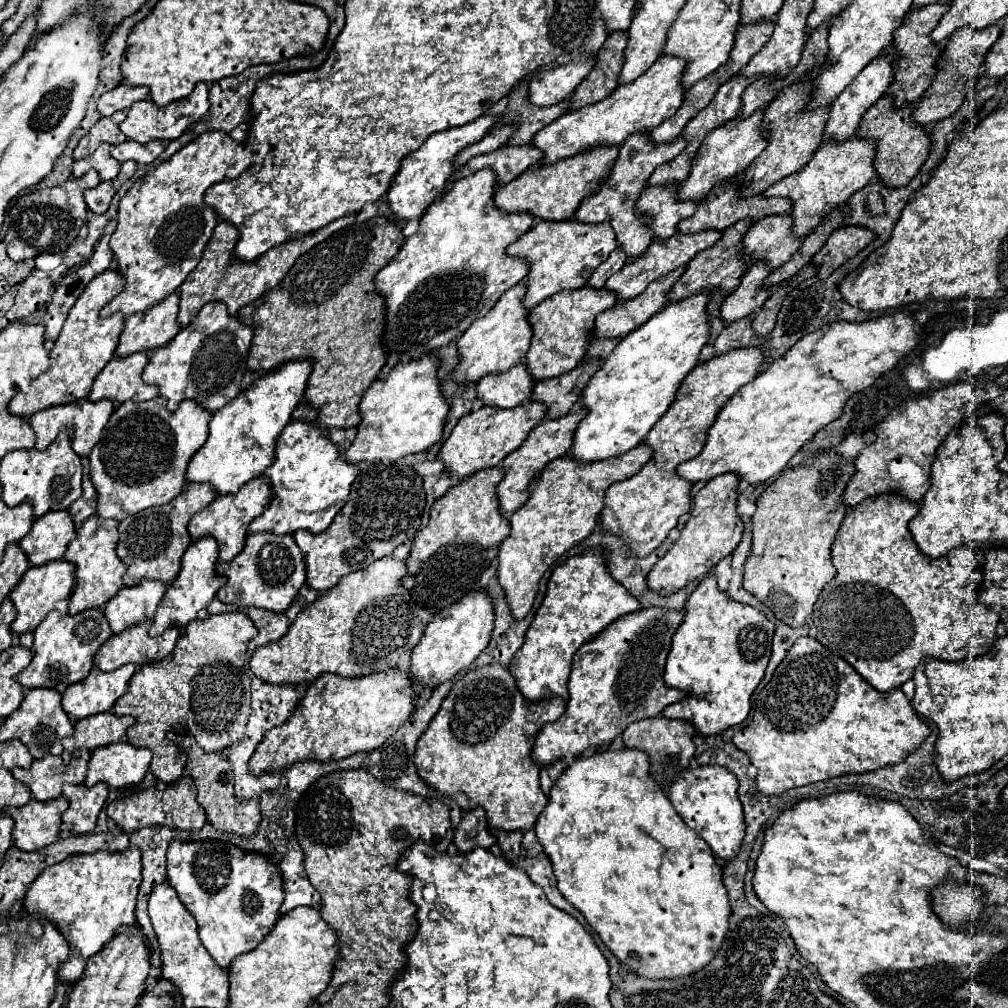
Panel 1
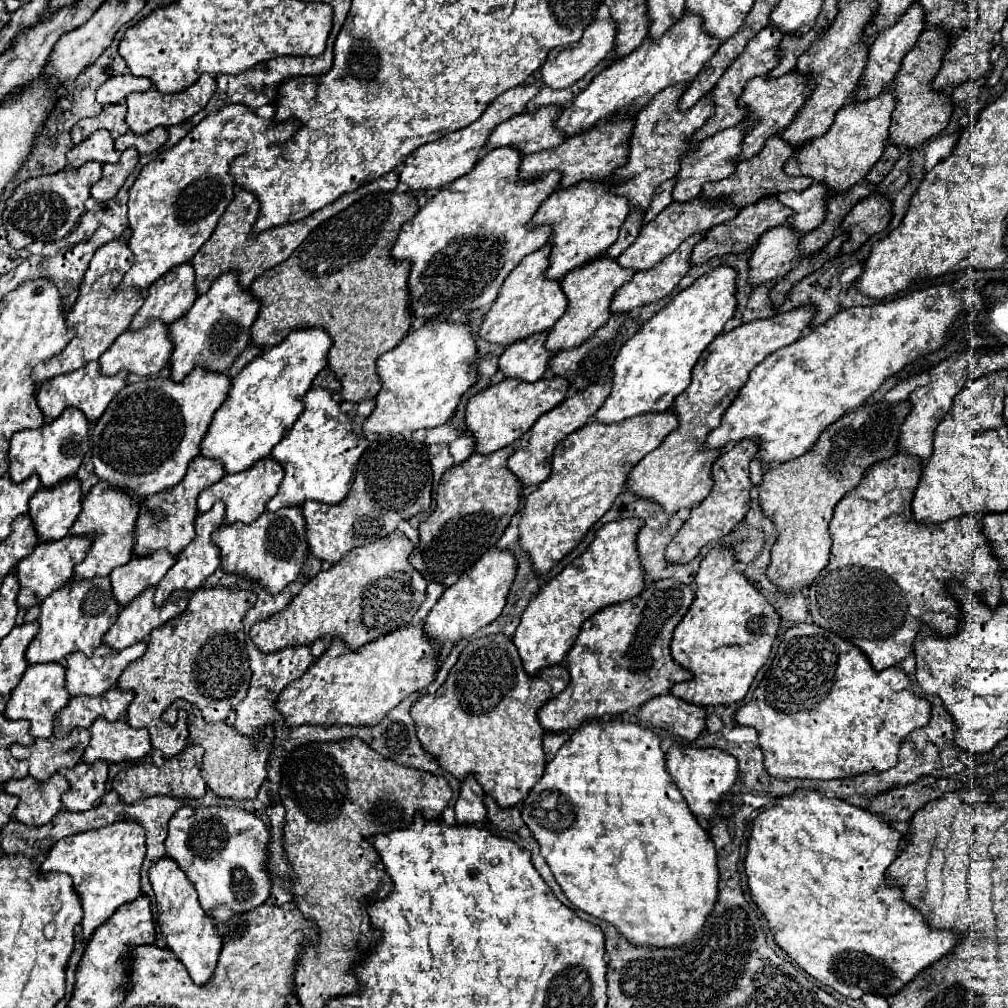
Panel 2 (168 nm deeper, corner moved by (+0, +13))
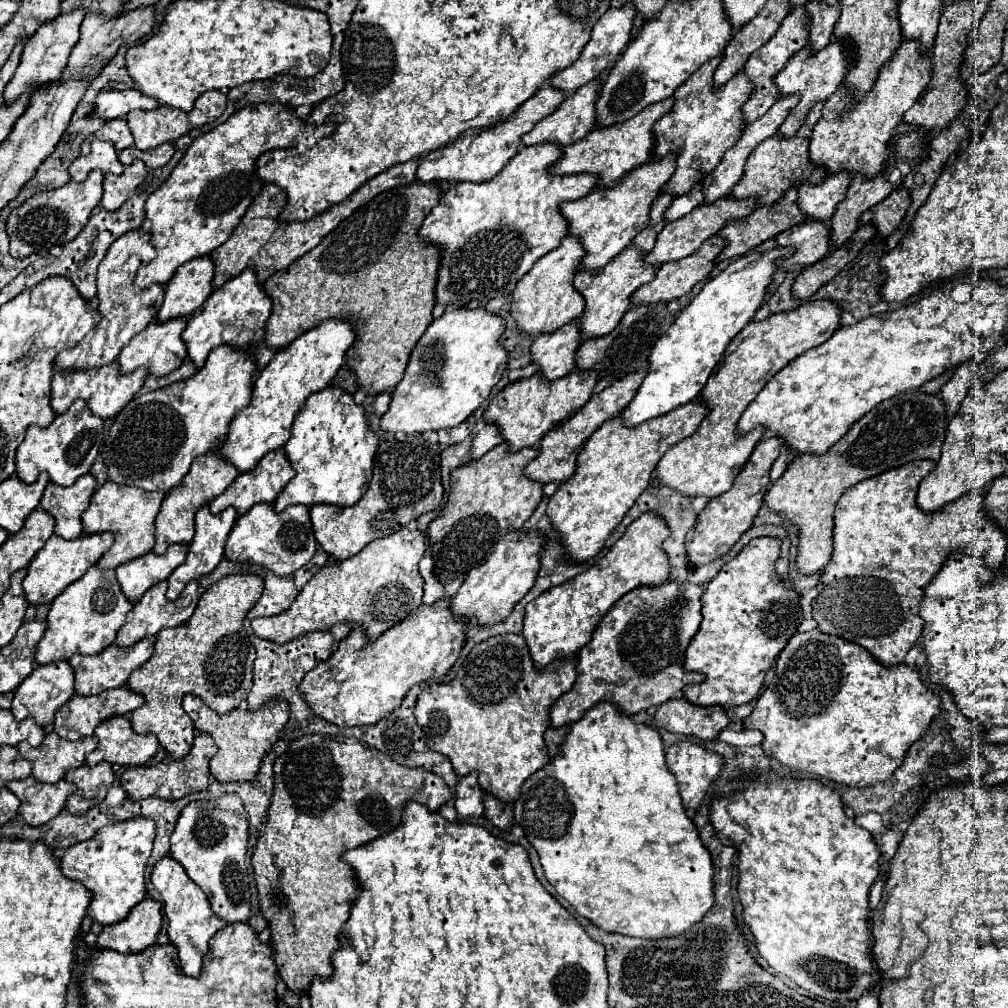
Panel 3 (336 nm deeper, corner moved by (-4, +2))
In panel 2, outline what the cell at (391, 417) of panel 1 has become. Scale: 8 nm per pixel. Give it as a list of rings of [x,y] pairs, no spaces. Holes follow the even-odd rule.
[[[430,322],[424,324],[422,328],[414,330],[412,334],[408,334],[394,350],[382,354],[376,360],[376,372],[380,378],[380,392],[376,396],[376,408],[374,412],[366,418],[362,430],[364,436],[368,432],[374,434],[402,434],[406,430],[414,432],[414,430],[430,430],[436,426],[446,424],[456,406],[460,396],[476,382],[476,364],[472,362],[476,360],[476,344],[474,338],[470,336],[470,326],[466,324],[450,324],[450,322]]]

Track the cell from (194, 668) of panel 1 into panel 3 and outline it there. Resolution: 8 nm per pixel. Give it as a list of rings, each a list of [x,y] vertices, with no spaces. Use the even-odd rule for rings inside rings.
[[[252,573],[226,575],[212,583],[200,597],[192,617],[180,627],[162,629],[156,635],[156,647],[144,667],[136,669],[128,687],[144,695],[144,705],[130,713],[132,729],[140,735],[152,733],[160,745],[174,757],[182,759],[192,747],[195,726],[182,709],[186,693],[198,695],[218,713],[228,713],[240,707],[252,687],[252,663],[256,657],[254,645],[242,627],[246,613],[258,601],[264,589],[264,579]]]

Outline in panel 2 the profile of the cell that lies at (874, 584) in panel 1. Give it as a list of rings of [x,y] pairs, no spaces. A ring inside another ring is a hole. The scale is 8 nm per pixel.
[[[894,454],[894,458],[888,458],[888,460],[882,460],[878,464],[874,464],[864,476],[862,476],[862,482],[858,484],[858,488],[854,488],[852,492],[848,492],[834,508],[834,516],[830,520],[830,538],[832,538],[832,558],[830,558],[830,564],[820,572],[820,576],[810,584],[810,614],[814,618],[814,624],[838,634],[840,638],[852,642],[854,646],[858,646],[870,660],[872,668],[874,670],[886,670],[886,668],[892,668],[892,666],[898,666],[910,652],[914,652],[914,640],[918,636],[918,632],[922,630],[922,626],[938,632],[938,636],[954,636],[956,630],[960,628],[960,616],[962,616],[962,608],[960,608],[960,602],[954,598],[952,594],[952,588],[948,586],[950,582],[958,582],[960,586],[968,586],[972,588],[984,604],[988,604],[990,608],[998,608],[998,604],[1001,604],[1001,582],[1000,582],[1000,564],[998,560],[992,556],[990,552],[990,544],[988,540],[984,538],[982,534],[982,522],[978,524],[974,516],[962,516],[962,518],[954,518],[954,520],[948,520],[944,524],[938,524],[938,526],[932,526],[932,528],[920,528],[914,520],[912,520],[912,510],[910,510],[910,502],[912,502],[912,490],[916,490],[918,486],[918,480],[920,480],[920,460],[914,458],[914,456],[908,456],[908,454]]]

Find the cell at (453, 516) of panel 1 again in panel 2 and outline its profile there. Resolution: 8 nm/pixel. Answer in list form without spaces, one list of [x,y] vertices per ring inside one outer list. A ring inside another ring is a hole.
[[[514,446],[488,456],[472,454],[466,462],[444,472],[436,490],[436,508],[420,522],[420,542],[410,554],[410,564],[426,580],[446,588],[452,586],[460,574],[470,569],[488,548],[498,542],[520,504],[520,484],[506,466],[512,452]]]

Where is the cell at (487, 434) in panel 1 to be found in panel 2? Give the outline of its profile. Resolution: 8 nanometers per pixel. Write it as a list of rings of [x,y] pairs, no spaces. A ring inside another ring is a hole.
[[[560,376],[540,378],[534,384],[506,378],[500,384],[488,386],[486,390],[472,396],[466,404],[464,424],[466,424],[466,432],[474,438],[474,452],[476,454],[492,454],[504,446],[514,444],[524,432],[530,430],[530,426],[544,412],[552,410],[566,398],[568,388],[570,388],[568,380],[564,380]]]

